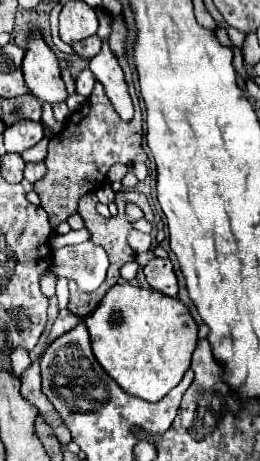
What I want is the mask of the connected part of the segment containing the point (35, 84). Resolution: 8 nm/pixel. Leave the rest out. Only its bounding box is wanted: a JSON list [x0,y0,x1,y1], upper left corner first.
[22,31,68,105]

